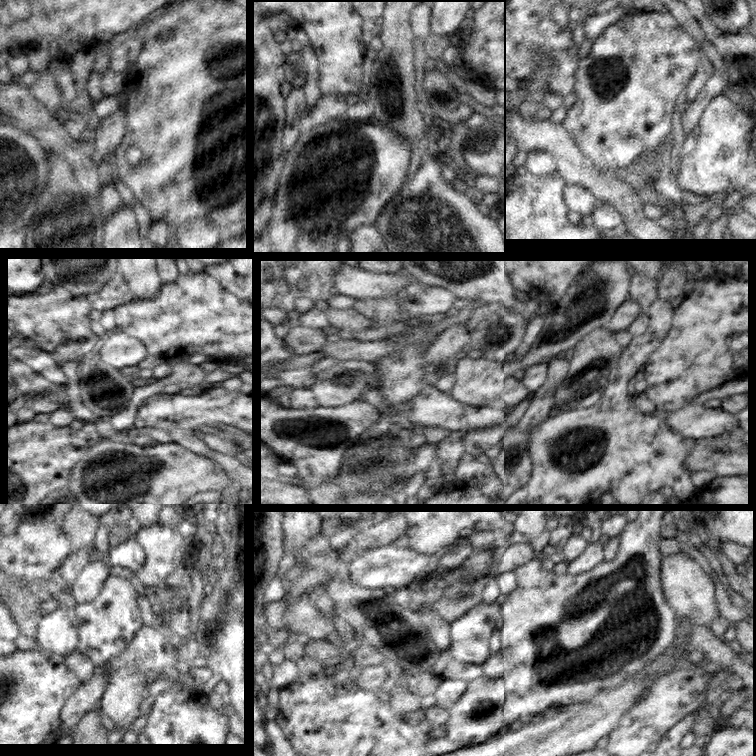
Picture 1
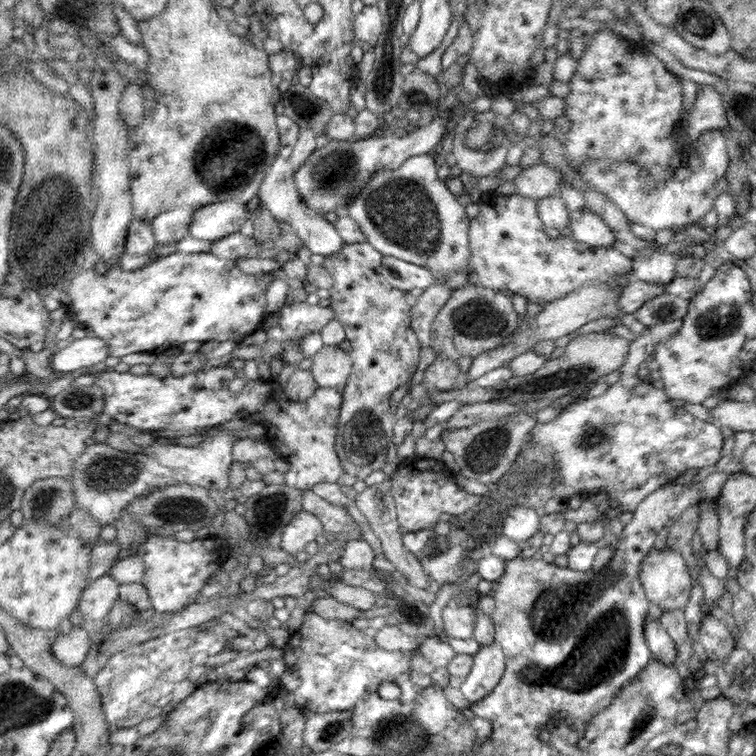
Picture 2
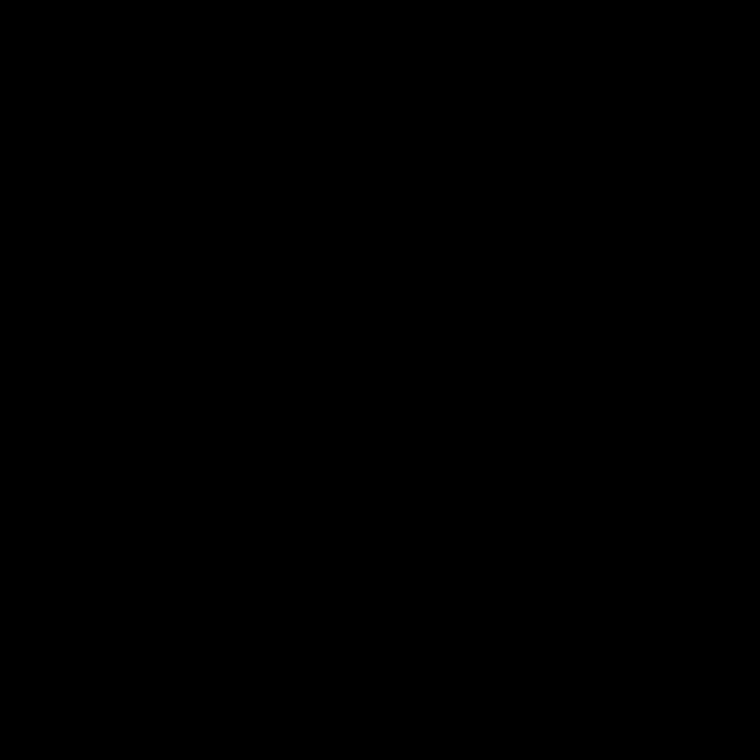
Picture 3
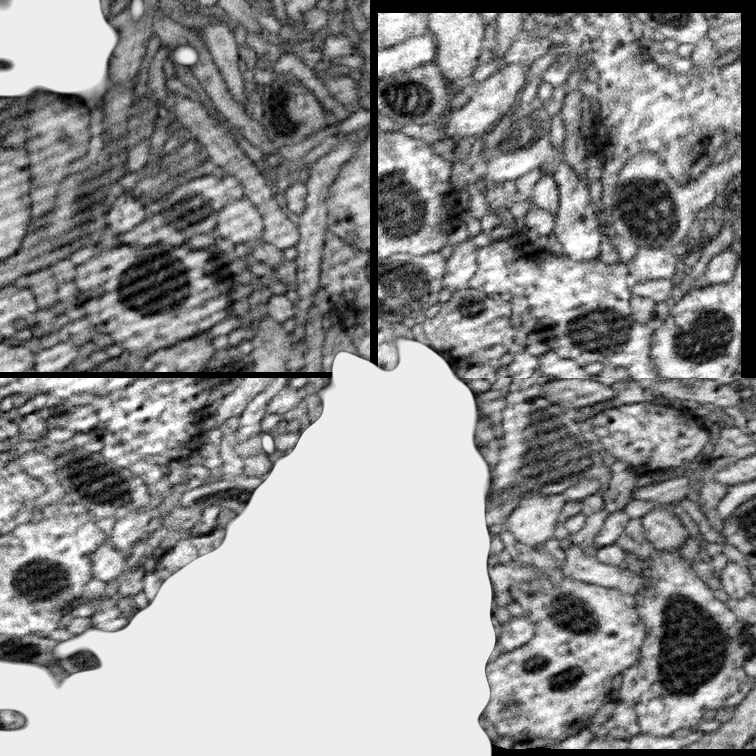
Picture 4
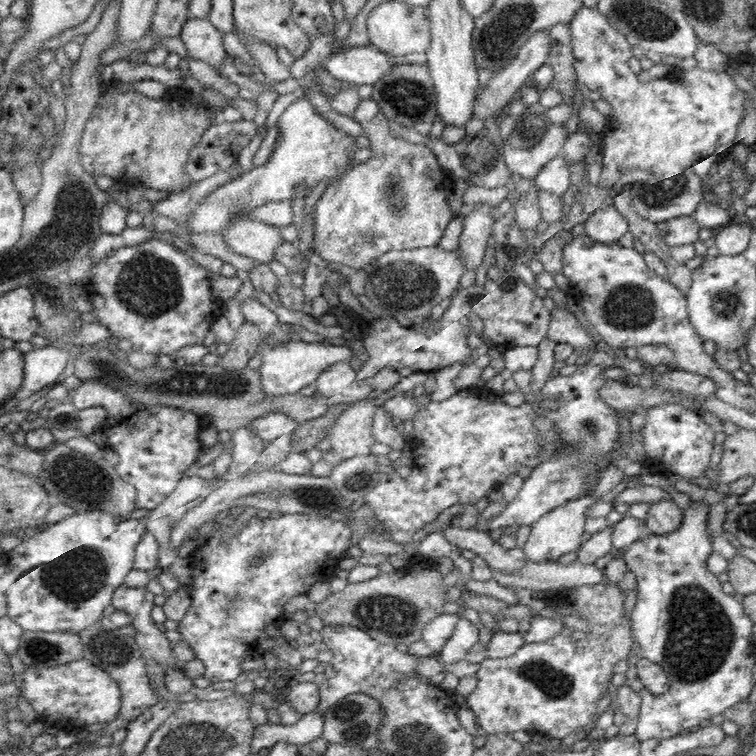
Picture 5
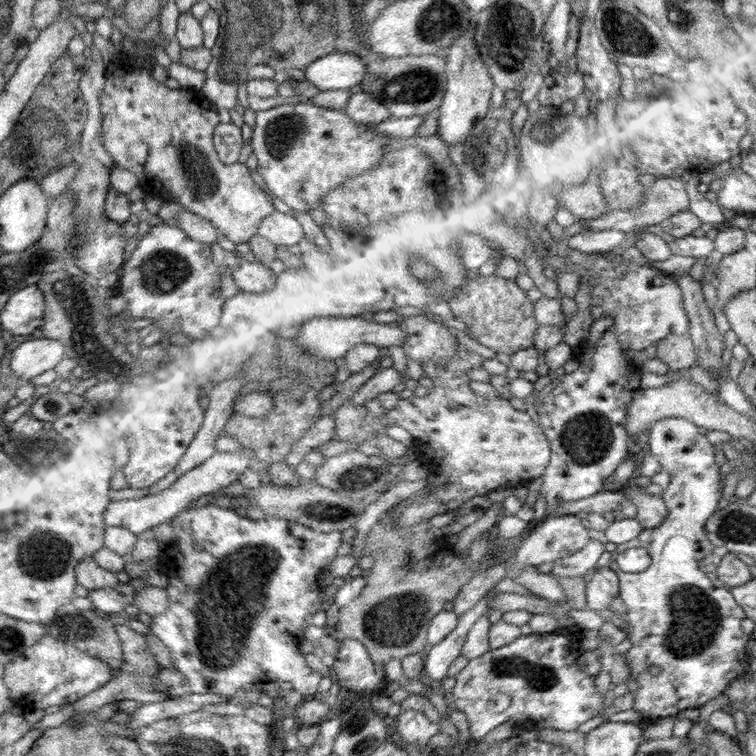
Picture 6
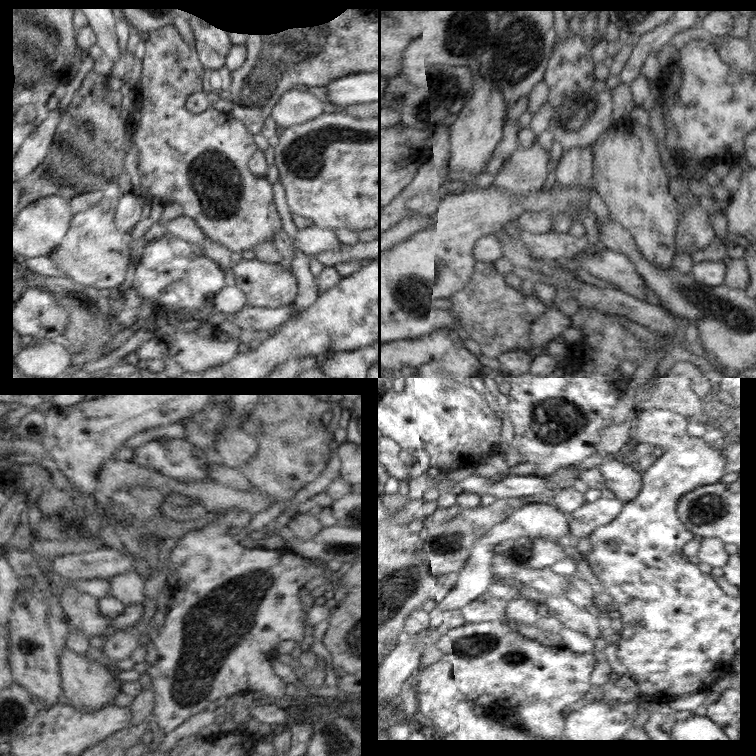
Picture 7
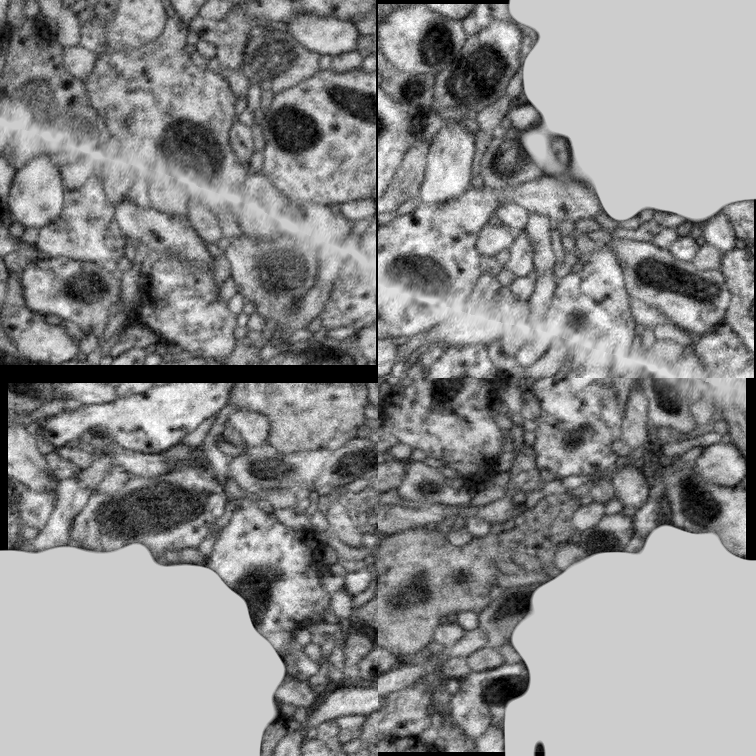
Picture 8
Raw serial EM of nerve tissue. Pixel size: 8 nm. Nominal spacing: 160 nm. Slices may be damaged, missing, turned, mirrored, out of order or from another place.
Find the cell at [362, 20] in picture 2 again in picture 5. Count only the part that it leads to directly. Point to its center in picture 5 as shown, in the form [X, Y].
[394, 28]

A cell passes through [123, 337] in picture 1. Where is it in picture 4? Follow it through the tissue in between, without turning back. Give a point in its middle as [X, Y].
[50, 363]

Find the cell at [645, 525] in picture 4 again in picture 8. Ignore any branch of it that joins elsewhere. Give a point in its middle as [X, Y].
[631, 488]

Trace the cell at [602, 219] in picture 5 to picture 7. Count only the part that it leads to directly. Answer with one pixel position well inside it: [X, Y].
[617, 269]

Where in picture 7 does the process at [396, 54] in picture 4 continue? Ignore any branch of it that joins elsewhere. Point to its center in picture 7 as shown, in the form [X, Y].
[354, 90]

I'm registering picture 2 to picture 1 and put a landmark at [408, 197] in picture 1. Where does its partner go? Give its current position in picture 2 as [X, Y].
[395, 191]

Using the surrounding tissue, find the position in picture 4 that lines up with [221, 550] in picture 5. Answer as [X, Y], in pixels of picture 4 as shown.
[188, 550]

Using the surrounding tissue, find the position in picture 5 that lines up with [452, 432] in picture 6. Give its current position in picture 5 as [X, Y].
[452, 434]

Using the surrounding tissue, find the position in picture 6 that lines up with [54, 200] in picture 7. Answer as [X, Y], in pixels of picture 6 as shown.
[36, 185]

